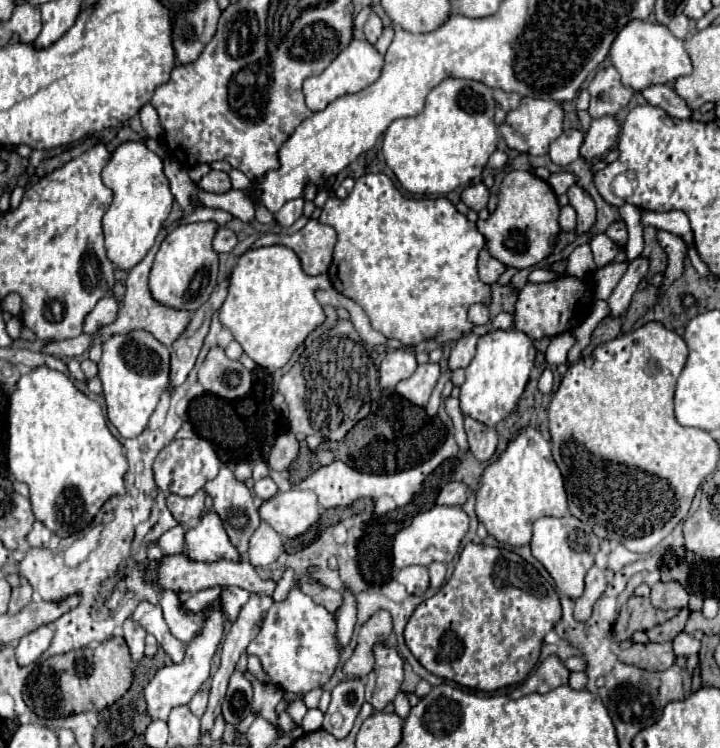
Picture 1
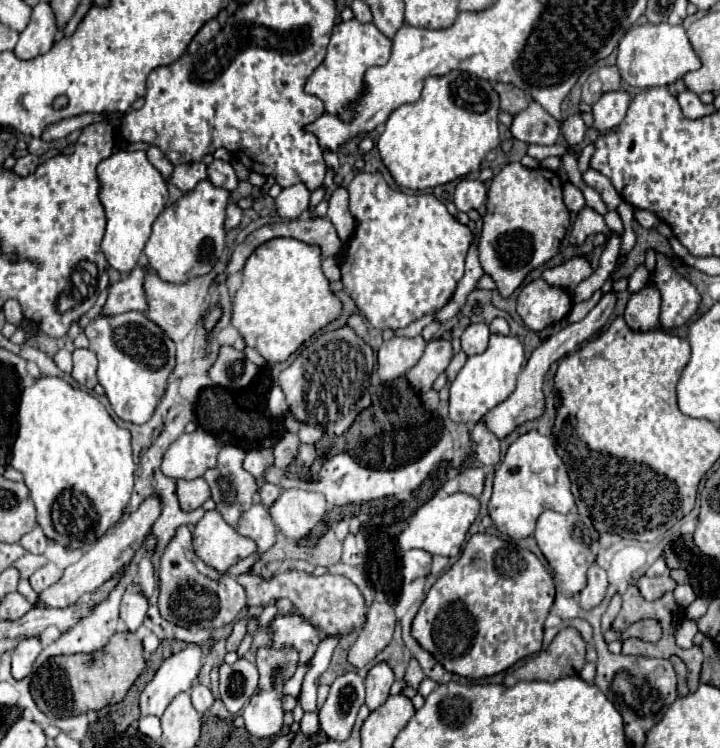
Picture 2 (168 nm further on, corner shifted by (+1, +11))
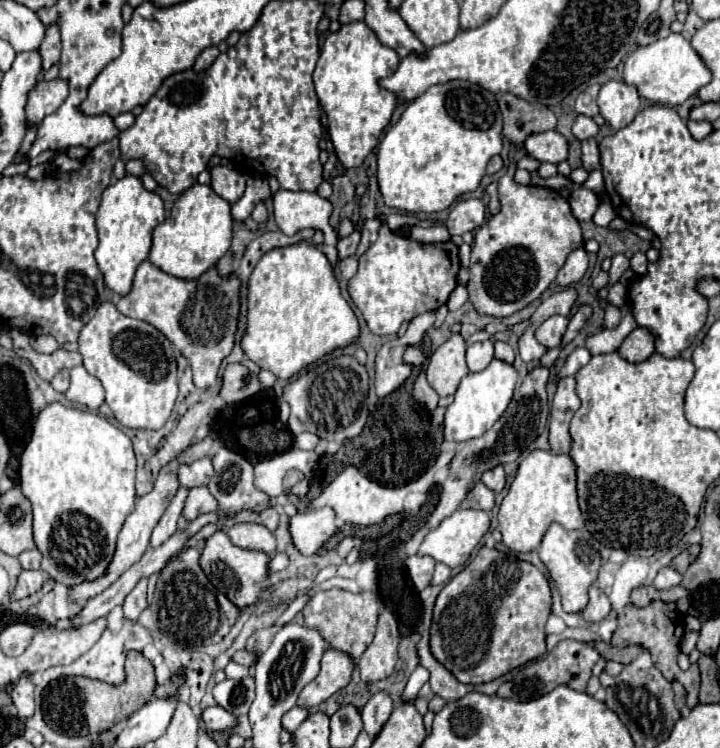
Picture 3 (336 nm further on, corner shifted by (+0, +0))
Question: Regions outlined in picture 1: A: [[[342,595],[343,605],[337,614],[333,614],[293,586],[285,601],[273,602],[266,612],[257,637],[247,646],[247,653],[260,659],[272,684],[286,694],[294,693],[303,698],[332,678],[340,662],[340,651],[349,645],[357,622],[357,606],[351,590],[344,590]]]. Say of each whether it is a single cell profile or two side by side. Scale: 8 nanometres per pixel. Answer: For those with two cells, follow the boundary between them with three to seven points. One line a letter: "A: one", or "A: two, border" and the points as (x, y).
A: two, border (336, 614), (335, 637), (337, 647), (340, 650)

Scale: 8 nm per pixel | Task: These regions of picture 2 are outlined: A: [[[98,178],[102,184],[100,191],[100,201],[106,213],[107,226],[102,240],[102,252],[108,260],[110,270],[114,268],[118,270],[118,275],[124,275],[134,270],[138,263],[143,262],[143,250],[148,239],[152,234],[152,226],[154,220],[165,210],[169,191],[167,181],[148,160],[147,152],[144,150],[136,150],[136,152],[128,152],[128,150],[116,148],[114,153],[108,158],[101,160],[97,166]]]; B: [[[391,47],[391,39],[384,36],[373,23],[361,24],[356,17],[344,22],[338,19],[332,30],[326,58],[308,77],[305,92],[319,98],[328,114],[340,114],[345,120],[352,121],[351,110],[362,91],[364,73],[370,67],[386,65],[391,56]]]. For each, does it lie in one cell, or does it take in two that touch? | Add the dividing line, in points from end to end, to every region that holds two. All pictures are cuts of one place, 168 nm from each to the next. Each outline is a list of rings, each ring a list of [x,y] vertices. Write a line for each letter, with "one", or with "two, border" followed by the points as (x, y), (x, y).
A: one
B: one

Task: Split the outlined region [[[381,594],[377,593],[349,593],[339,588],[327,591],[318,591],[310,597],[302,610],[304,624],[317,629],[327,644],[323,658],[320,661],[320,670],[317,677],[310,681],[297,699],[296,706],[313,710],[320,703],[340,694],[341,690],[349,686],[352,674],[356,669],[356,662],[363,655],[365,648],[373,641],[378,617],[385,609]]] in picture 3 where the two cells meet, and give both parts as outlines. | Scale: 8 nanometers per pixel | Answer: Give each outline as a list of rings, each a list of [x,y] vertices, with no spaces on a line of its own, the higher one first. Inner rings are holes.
[[[339,588],[327,591],[318,591],[310,597],[302,610],[304,624],[312,629],[317,629],[323,636],[328,648],[337,651],[348,652],[349,655],[358,660],[365,648],[373,641],[378,617],[385,609],[381,594],[377,593],[349,593]]]
[[[327,647],[320,661],[319,674],[302,689],[296,706],[313,710],[333,695],[340,694],[349,686],[356,662],[348,652]]]

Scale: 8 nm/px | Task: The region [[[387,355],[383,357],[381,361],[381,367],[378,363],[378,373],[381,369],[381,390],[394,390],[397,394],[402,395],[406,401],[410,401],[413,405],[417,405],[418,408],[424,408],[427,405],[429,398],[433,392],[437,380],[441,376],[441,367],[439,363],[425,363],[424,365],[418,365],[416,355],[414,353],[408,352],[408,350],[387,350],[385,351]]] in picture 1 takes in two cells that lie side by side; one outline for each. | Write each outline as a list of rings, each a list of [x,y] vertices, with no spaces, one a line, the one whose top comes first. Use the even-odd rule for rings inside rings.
[[[401,349],[387,350],[385,353],[387,355],[383,357],[381,367],[378,363],[378,373],[381,369],[381,379],[379,379],[381,388],[379,389],[394,390],[397,383],[411,377],[417,369],[416,355]]]
[[[428,362],[424,365],[418,365],[411,377],[397,383],[394,391],[402,395],[406,401],[423,409],[427,405],[441,373],[439,363]]]

